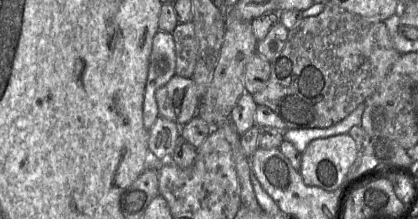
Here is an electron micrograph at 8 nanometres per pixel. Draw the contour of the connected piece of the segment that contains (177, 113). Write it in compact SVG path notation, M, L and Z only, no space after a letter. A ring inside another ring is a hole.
M175 74L156 91L156 101L158 117L171 120L180 127L190 122L198 113L198 90L192 78Z

